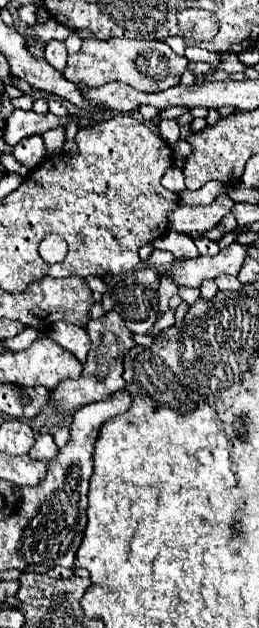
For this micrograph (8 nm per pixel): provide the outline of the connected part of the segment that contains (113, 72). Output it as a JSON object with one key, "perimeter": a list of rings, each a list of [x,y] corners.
{"perimeter":[[[88,37],[82,39],[82,47],[78,53],[68,55],[64,75],[72,83],[84,83],[88,87],[100,87],[110,81],[120,81],[128,83],[136,91],[158,93],[176,87],[186,67],[188,59],[184,55],[176,55],[164,41],[130,41],[130,39],[98,41]]]}

